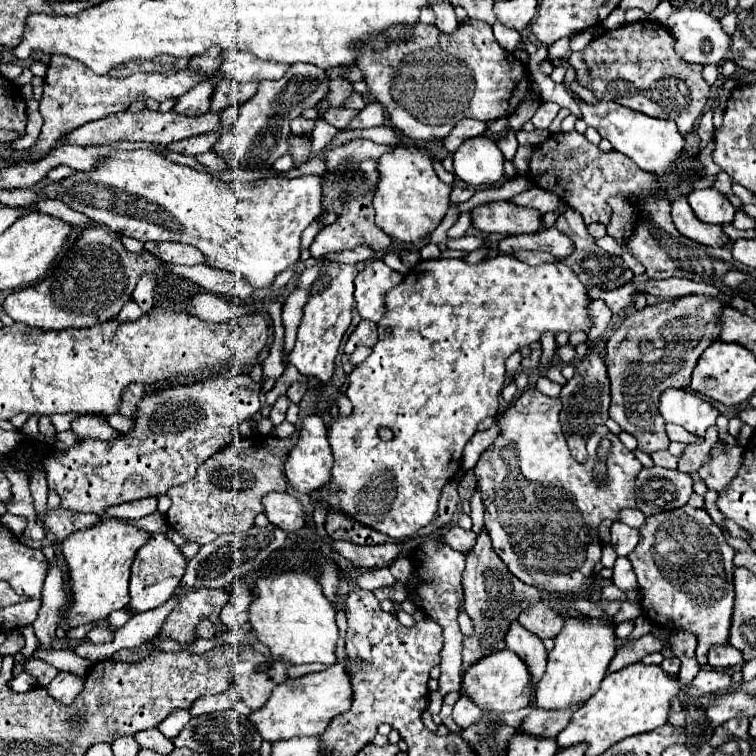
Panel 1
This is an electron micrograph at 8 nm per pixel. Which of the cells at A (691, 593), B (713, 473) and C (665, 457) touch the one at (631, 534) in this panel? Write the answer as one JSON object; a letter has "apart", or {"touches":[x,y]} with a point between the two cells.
{"A":{"touches":[637,542]},"B":"apart","C":"apart"}

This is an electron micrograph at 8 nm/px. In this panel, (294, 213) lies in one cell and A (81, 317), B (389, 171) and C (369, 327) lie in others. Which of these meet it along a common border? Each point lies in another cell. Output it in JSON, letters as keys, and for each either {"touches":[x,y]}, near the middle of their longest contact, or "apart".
{"A":{"touches":[108,228]},"B":"apart","C":"apart"}

